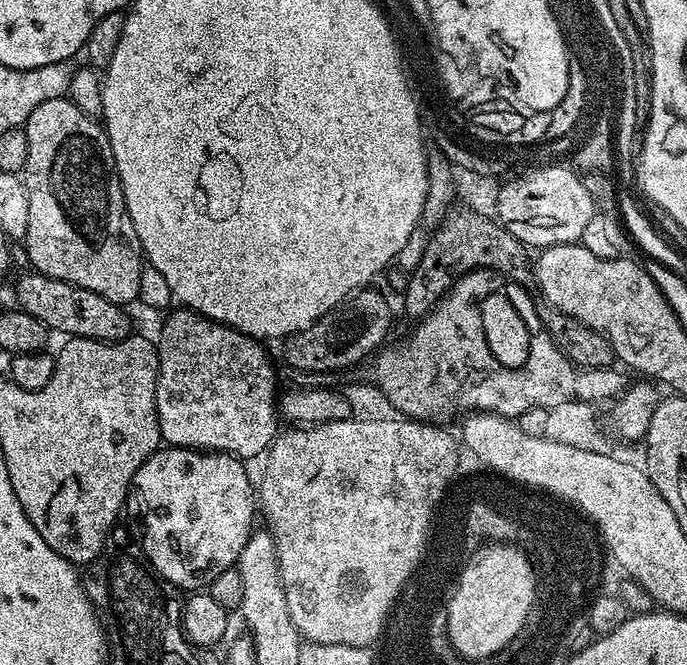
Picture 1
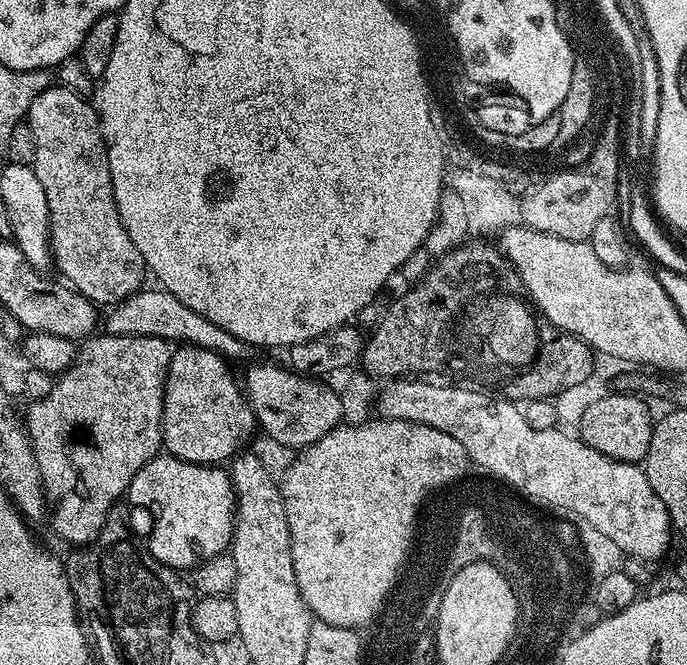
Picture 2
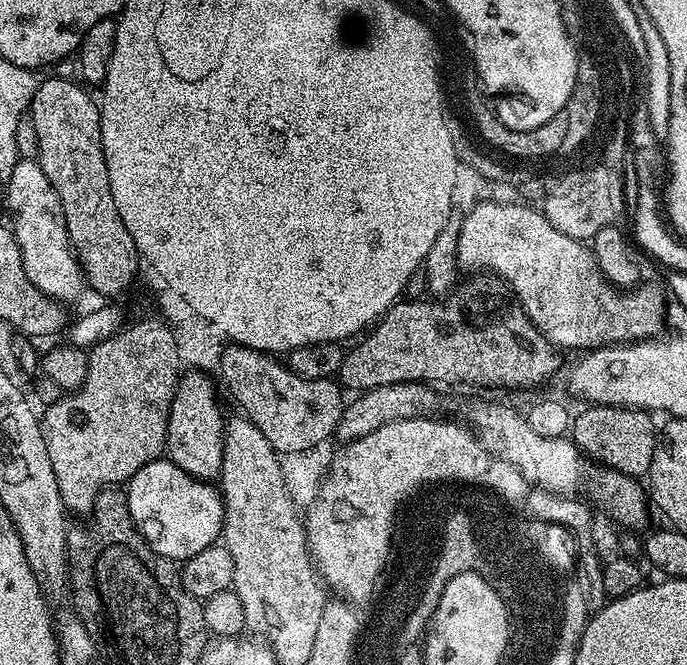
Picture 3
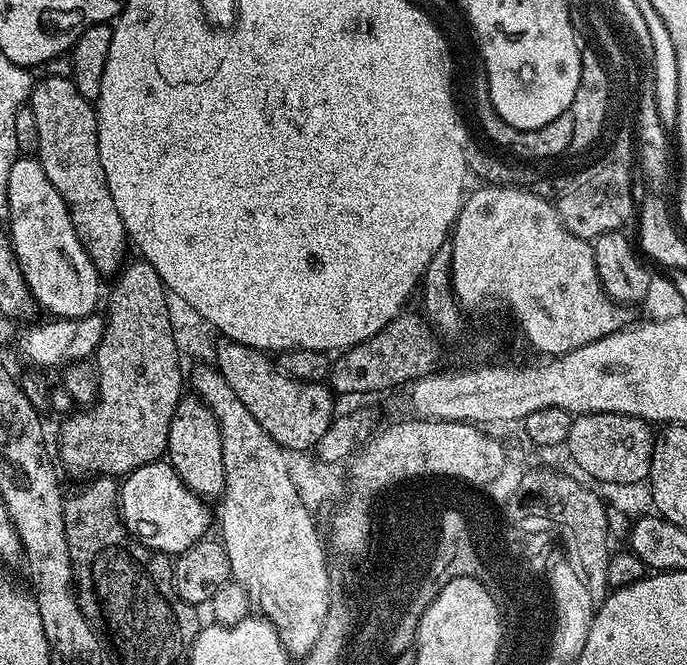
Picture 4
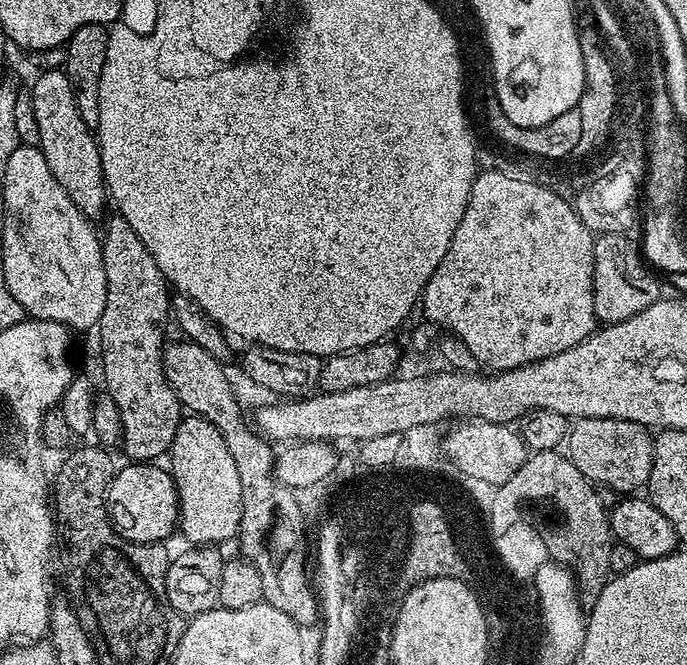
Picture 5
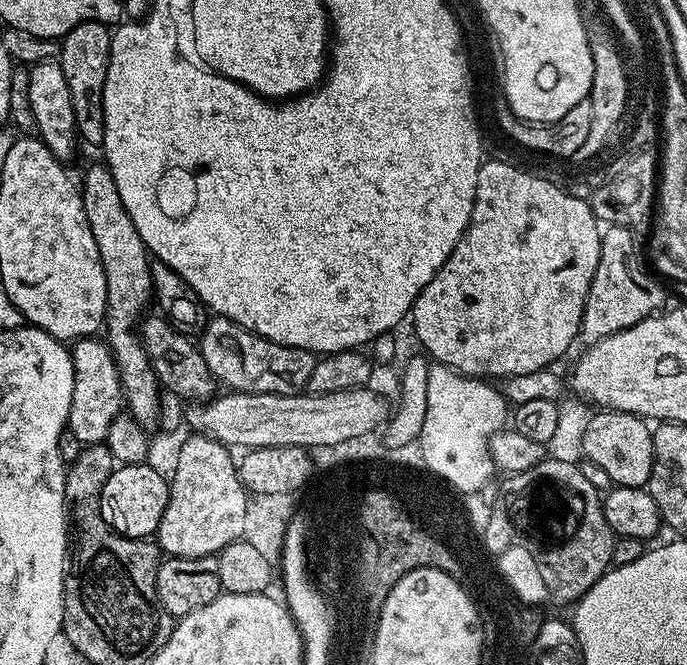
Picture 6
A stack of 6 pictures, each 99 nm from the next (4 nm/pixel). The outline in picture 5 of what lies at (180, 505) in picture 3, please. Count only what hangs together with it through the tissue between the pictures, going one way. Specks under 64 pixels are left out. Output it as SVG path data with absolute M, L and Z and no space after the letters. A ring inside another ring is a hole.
M128 462L125 465L108 484L106 503L109 520L119 529L122 538L133 540L135 544L158 544L167 541L167 536L177 531L180 518L180 503L176 497L171 471L167 467L159 468L161 465L156 462Z

